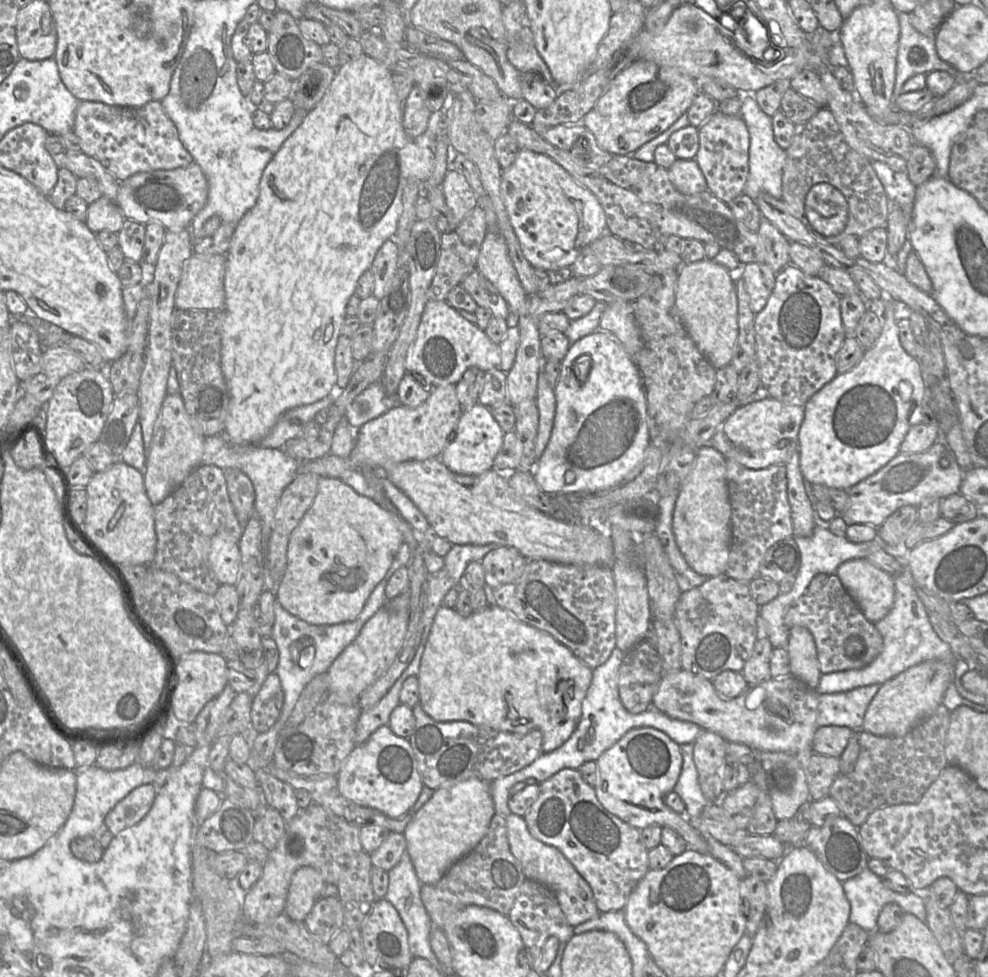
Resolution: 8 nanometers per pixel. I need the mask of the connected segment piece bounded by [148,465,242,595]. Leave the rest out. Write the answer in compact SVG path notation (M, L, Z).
M214 465L198 466L170 495L154 506L154 520L157 546L155 557L148 566L171 572L193 588L214 595L219 583L208 563L211 540L217 535L238 542L242 534L241 524L228 496L224 470Z

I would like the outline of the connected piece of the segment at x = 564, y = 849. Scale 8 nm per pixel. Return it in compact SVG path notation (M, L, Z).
M565 768L539 784L537 800L523 819L529 832L556 847L591 887L600 913L623 910L637 884L650 870L640 830L610 813L578 769Z

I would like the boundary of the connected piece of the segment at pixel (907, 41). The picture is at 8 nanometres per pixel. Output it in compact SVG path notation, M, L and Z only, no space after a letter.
M897 12L900 37L896 57L896 76L892 93L892 106L900 94L904 83L913 75L928 74L934 70L942 70L957 76L957 71L937 54L934 35L927 36L913 28L909 14Z

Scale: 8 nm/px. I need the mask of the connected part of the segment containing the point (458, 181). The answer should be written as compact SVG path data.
M448 170L440 185L446 205L453 218L460 223L478 204L478 198L464 175L455 170Z

